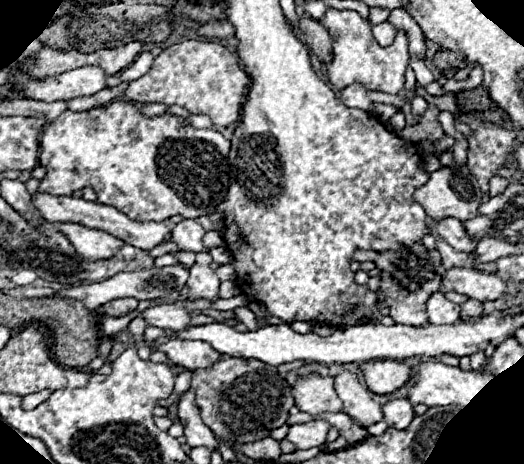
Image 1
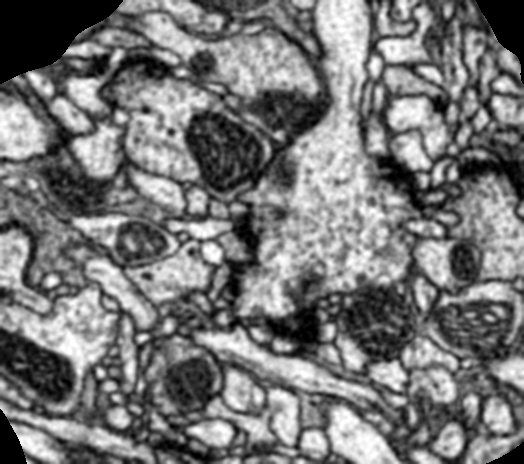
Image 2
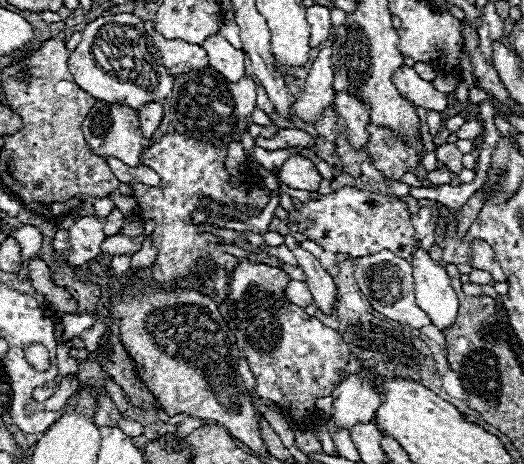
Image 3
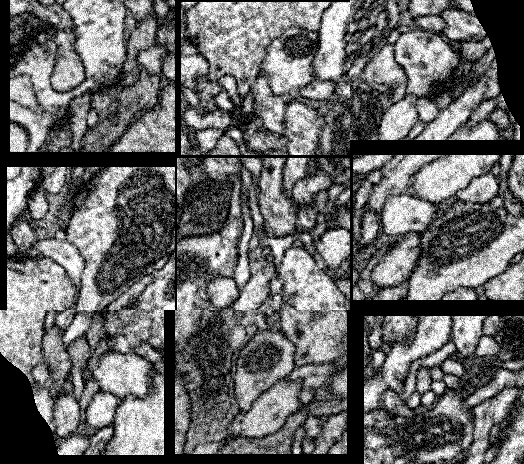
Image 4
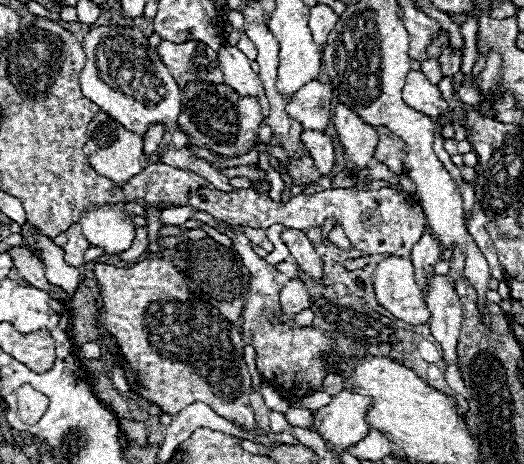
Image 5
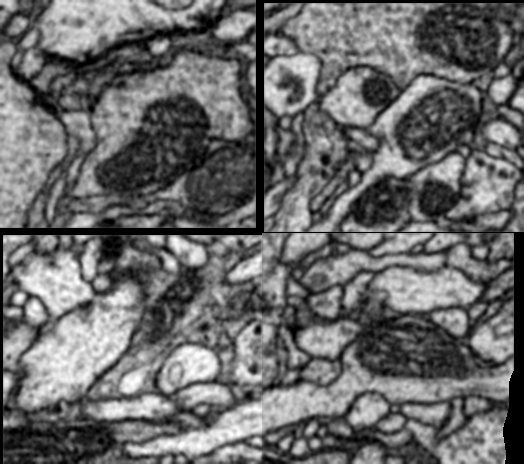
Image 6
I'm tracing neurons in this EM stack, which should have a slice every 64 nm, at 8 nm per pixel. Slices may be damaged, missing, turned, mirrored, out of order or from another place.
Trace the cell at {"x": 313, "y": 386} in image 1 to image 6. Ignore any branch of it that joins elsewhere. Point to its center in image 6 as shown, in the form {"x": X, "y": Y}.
{"x": 326, "y": 342}

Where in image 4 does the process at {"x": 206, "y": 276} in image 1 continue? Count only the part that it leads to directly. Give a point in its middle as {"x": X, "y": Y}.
{"x": 315, "y": 319}

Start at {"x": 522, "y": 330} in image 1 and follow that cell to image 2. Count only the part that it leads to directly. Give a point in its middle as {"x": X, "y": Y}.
{"x": 470, "y": 407}

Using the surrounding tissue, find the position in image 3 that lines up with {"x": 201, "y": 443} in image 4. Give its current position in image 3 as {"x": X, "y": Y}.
{"x": 441, "y": 376}

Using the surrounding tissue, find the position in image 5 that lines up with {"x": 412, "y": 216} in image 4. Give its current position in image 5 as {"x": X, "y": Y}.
{"x": 317, "y": 95}

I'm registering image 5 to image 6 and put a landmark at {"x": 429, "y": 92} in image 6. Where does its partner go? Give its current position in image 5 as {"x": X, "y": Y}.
{"x": 100, "y": 85}

